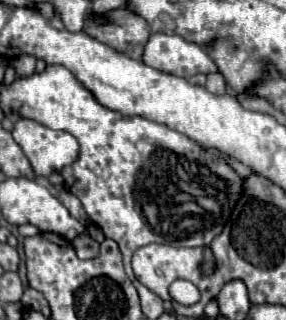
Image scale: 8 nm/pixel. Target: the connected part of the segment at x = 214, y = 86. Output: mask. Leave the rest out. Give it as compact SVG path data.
M209 73L205 87L207 87L211 93L223 95L223 93L225 93L225 79L223 79L223 75L221 75L221 73Z

